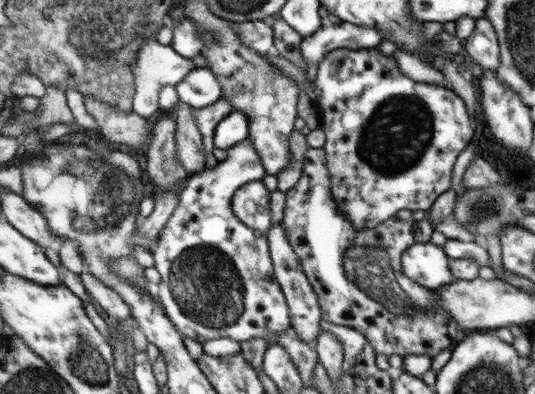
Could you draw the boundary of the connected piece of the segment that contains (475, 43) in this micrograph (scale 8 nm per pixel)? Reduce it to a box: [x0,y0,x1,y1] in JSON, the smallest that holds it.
[462,18,501,71]

